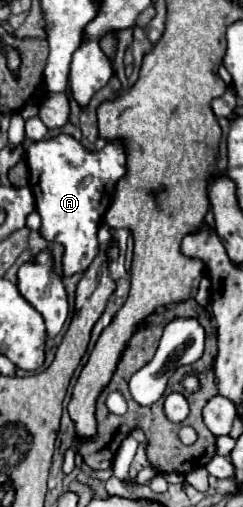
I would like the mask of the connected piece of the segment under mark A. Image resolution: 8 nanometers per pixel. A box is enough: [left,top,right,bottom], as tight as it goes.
[26,135,126,277]

